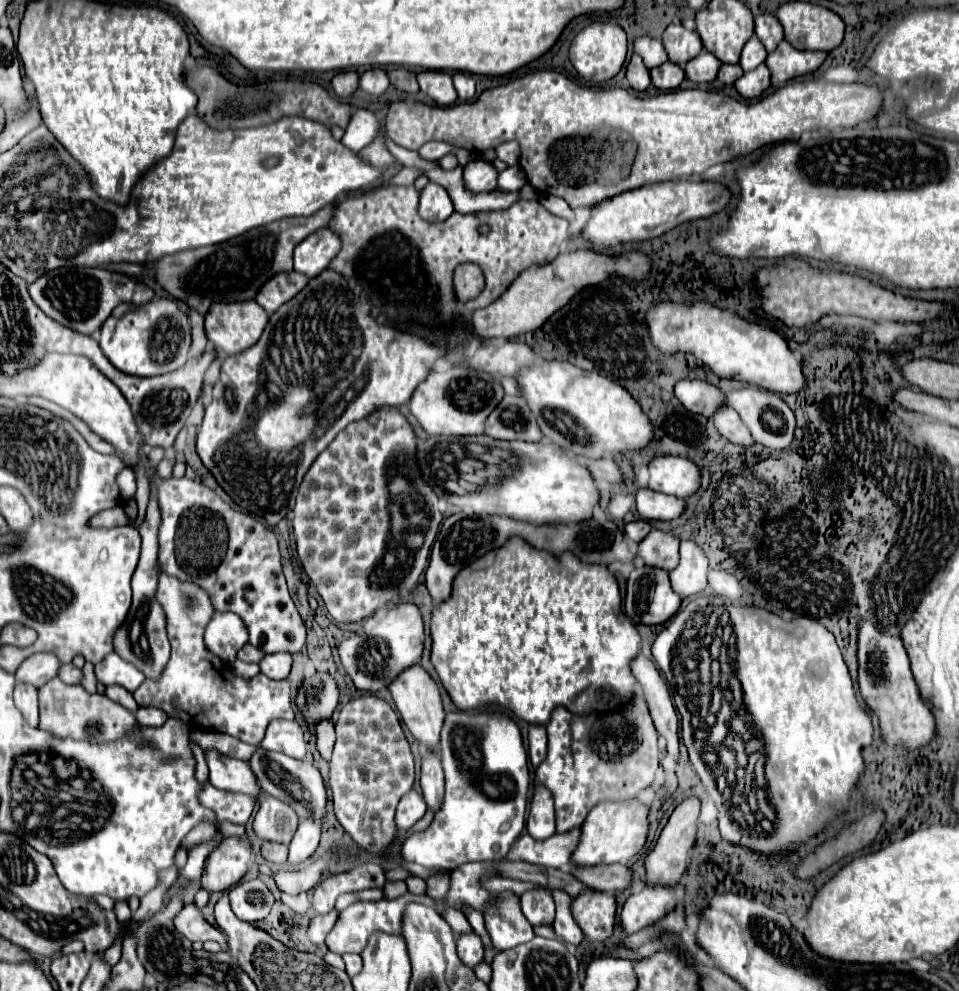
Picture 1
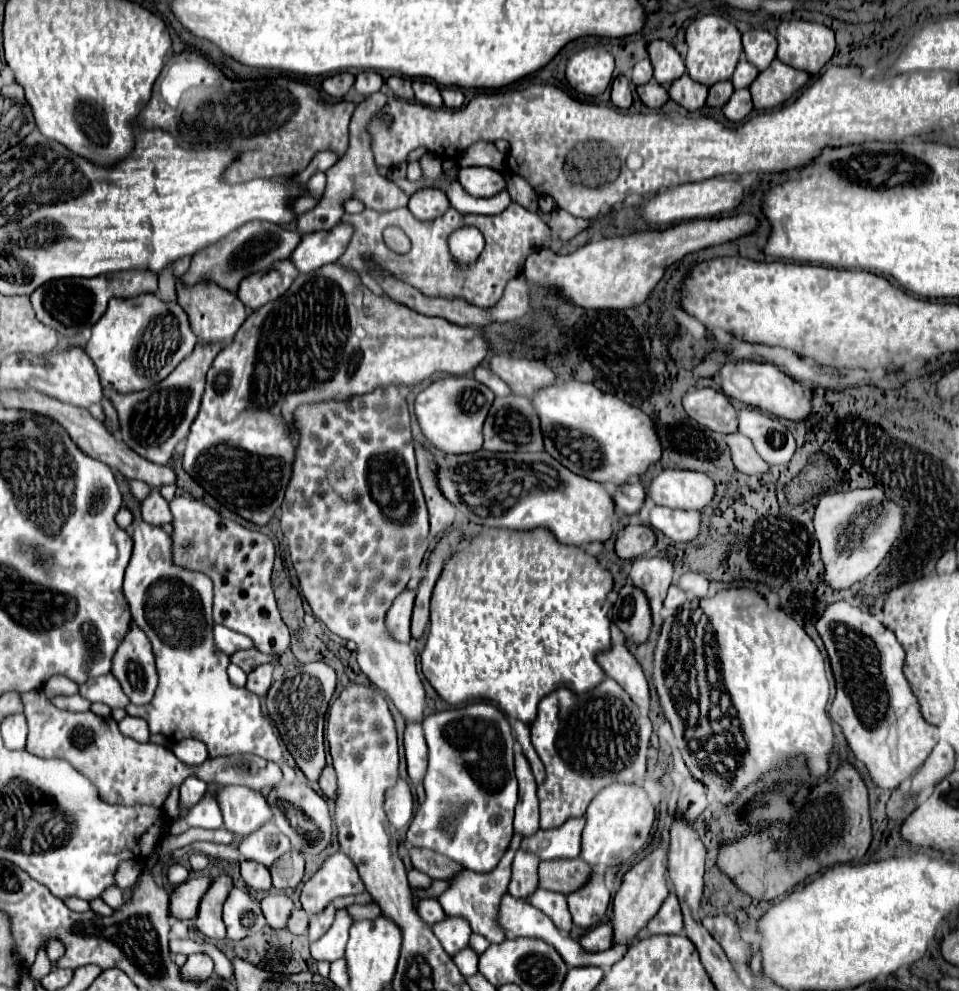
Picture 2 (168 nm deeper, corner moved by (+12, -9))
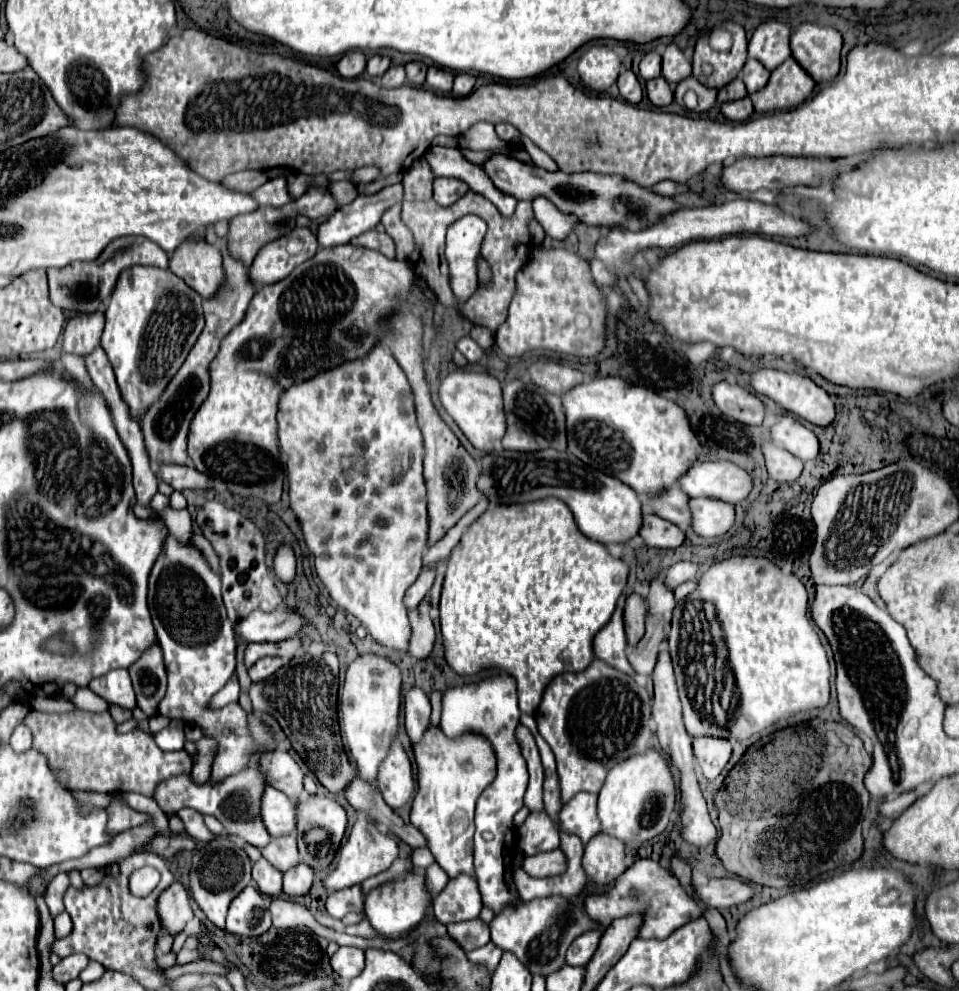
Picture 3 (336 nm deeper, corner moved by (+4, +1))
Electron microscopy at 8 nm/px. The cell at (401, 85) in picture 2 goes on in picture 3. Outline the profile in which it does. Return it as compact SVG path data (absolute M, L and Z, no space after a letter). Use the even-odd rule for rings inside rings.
M412 61L412 63L408 63L406 65L406 75L408 75L408 81L412 83L412 85L424 85L424 81L426 81L426 65L422 63L422 61Z

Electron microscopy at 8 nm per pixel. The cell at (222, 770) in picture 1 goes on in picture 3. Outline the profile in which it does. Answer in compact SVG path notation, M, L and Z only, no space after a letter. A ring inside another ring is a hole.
M266 787L262 801L262 819L272 837L286 837L296 831L296 801L290 801L278 789Z

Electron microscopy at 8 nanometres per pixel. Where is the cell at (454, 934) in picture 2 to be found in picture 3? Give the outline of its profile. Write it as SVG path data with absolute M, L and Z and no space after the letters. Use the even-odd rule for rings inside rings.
M466 873L450 879L448 885L434 897L432 911L436 919L444 925L454 921L476 919L482 909L482 897L478 891L478 881Z

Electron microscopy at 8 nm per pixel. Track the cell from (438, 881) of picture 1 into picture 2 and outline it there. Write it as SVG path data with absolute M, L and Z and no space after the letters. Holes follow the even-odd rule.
M420 899L420 903L416 905L416 911L428 925L436 925L438 921L442 921L446 917L446 913L442 911L442 907L436 899Z

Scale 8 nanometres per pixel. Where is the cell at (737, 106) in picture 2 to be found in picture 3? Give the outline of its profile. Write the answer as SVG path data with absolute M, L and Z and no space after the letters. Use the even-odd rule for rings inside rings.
M744 97L742 101L732 101L732 103L720 105L720 111L730 121L746 121L754 113L754 107L752 107L750 99Z

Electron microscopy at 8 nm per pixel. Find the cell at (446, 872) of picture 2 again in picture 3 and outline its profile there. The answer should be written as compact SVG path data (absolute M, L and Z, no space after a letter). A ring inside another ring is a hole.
M354 779L348 789L344 791L348 803L356 809L366 813L372 821L376 821L382 829L392 831L394 835L398 835L402 841L406 841L410 847L422 847L426 845L424 835L414 827L414 825L406 825L382 799L382 793L378 791L378 787L374 783L362 781L362 779Z

